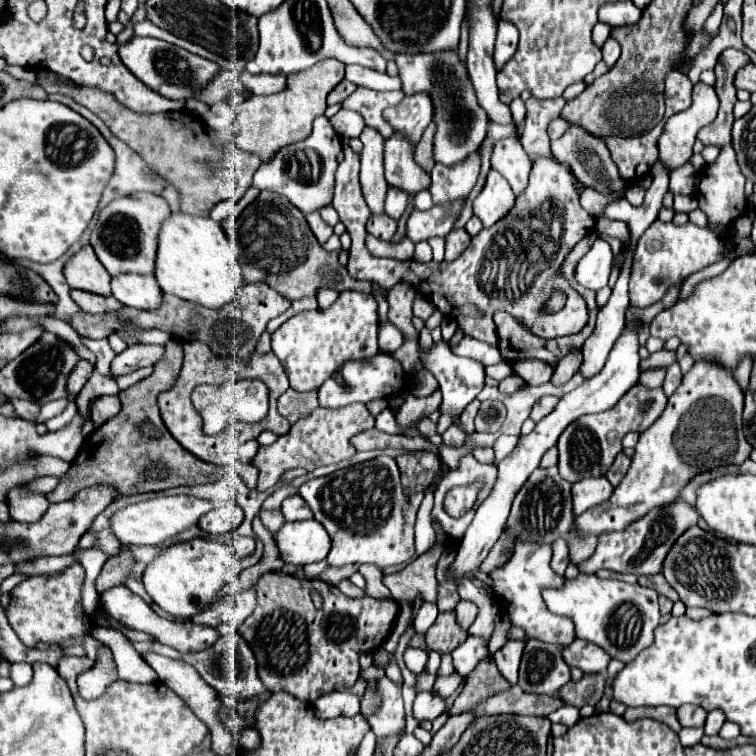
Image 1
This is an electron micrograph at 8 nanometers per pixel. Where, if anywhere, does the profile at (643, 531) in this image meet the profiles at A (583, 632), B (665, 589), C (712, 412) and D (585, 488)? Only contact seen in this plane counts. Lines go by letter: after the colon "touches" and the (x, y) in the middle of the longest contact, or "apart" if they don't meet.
A: touches (587, 574)
B: touches (650, 576)
C: touches (639, 517)
D: apart

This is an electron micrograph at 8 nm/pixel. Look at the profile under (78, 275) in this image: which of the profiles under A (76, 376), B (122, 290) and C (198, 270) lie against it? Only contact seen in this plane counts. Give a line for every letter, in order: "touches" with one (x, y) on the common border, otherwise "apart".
A: apart
B: touches (110, 285)
C: apart

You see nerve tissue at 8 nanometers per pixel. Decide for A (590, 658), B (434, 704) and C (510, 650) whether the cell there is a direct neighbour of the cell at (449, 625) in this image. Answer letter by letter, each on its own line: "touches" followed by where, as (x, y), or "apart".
A: apart
B: apart
C: apart

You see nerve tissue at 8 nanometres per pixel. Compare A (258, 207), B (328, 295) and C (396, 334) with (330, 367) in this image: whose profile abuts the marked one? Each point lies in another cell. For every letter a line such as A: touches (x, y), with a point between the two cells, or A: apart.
A: touches (356, 290)
B: touches (331, 304)
C: touches (377, 338)

